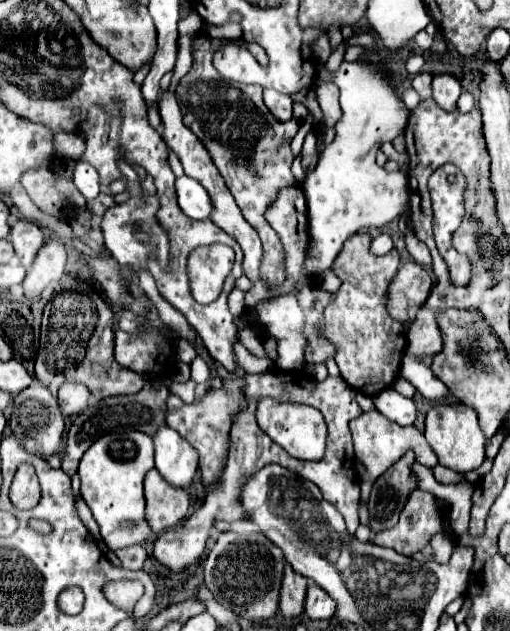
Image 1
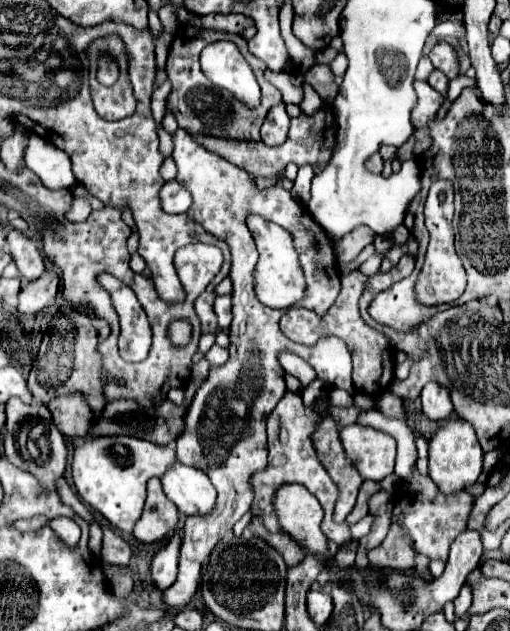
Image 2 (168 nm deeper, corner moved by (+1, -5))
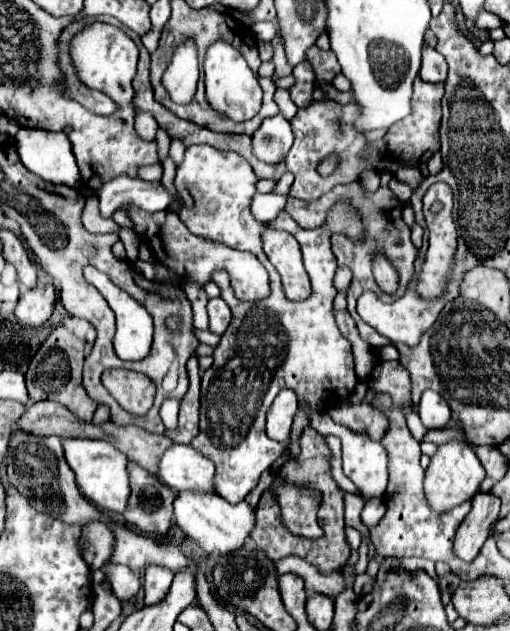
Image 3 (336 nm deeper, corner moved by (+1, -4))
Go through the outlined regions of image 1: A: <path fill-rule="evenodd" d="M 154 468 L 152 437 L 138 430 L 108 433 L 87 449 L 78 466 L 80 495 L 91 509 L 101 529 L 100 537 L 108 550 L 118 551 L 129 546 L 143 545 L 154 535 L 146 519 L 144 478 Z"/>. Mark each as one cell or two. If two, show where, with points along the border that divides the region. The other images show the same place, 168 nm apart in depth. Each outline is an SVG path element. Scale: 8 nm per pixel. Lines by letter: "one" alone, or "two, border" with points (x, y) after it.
A: one

